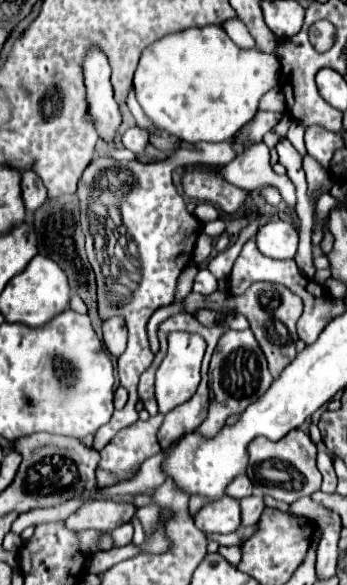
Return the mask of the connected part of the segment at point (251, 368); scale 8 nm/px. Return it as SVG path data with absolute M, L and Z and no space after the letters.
M228 329L218 339L218 345L210 361L210 409L208 409L208 417L198 427L198 433L202 437L214 437L230 415L242 413L250 403L254 403L270 387L272 381L274 379L268 371L266 357L258 341L254 339L254 333L250 329L246 331Z

